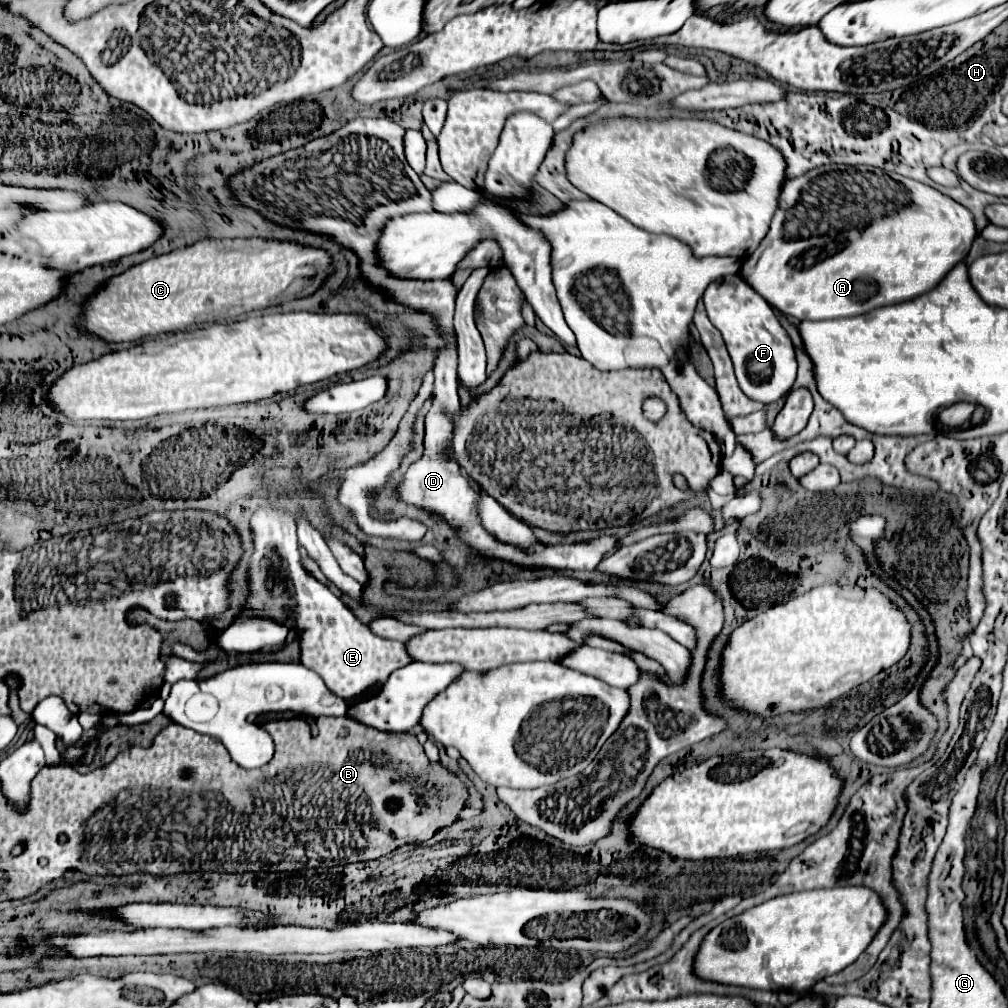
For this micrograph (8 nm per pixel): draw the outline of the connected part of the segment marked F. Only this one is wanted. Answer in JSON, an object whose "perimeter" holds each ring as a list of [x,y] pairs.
{"perimeter":[[[726,275],[720,281],[712,281],[702,295],[708,319],[722,333],[728,353],[734,363],[734,373],[740,389],[752,401],[764,405],[784,397],[796,379],[794,345],[784,327],[774,317],[772,307],[752,293],[738,275]]]}

